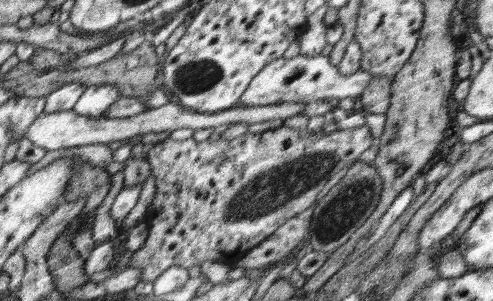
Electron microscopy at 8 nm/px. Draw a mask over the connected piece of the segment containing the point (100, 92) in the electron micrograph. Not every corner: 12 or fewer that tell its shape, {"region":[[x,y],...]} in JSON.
{"region":[[112,84],[85,87],[72,111],[108,118],[121,98]]}

